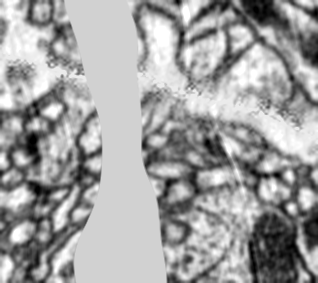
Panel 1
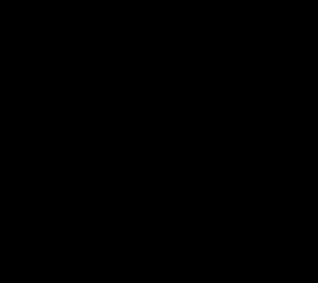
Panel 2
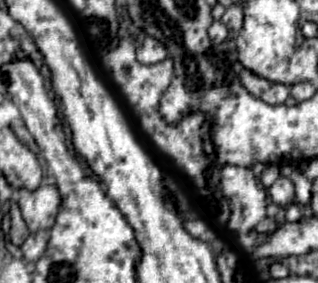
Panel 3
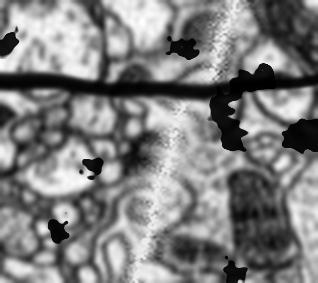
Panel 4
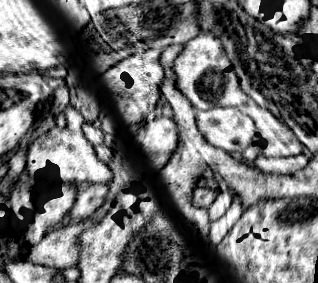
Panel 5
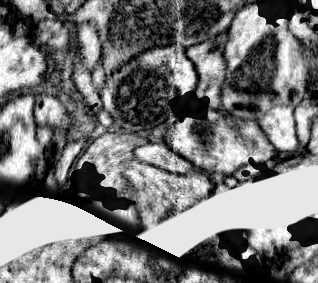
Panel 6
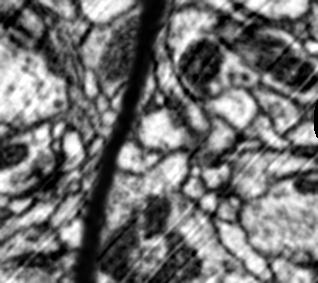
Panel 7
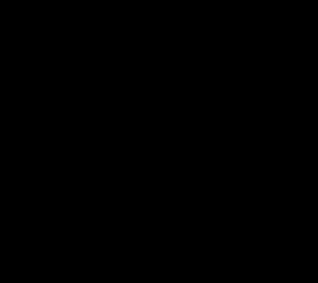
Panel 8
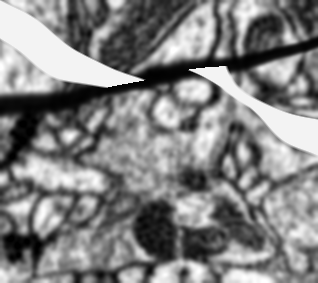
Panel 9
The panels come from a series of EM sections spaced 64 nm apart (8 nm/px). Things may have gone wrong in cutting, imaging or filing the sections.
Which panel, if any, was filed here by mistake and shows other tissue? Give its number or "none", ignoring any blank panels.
3

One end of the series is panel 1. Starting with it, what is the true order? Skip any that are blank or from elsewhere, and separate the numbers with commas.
1, 4, 5, 9, 7, 6

